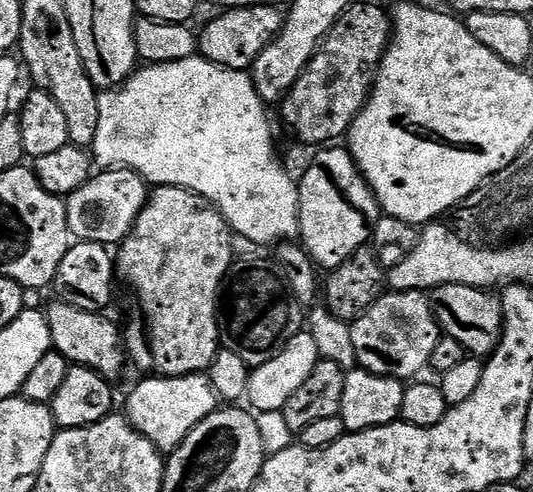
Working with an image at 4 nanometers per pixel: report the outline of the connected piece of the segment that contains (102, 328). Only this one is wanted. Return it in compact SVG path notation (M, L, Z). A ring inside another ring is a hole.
M63 302L55 303L46 308L53 349L61 352L73 365L93 368L109 381L116 382L116 379L120 376L120 371L126 368L126 356L122 351L121 329L115 328L107 320L107 315L78 310Z

